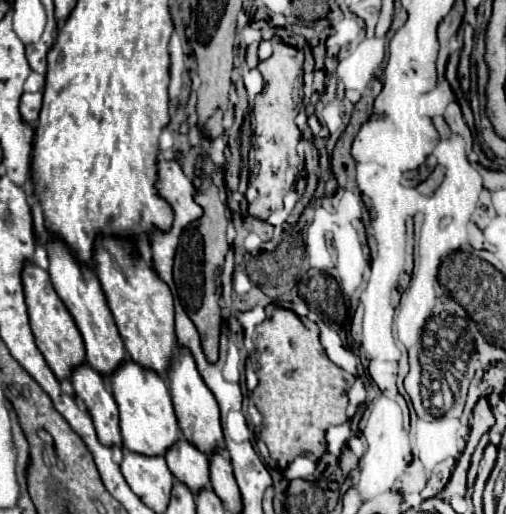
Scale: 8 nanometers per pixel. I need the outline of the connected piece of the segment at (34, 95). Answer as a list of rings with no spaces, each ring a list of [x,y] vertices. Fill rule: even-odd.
[[[38,90],[38,92],[24,92],[24,94],[22,94],[20,112],[22,112],[22,118],[24,118],[26,122],[32,124],[32,122],[38,120],[40,106],[42,106],[42,90]]]

